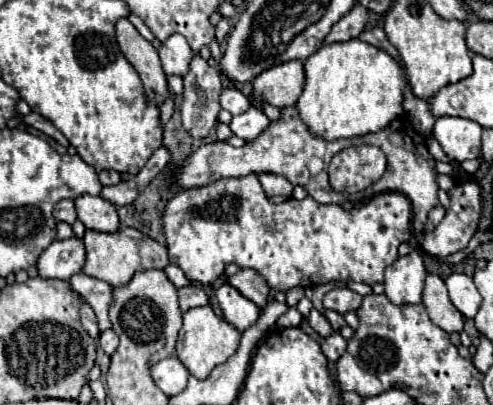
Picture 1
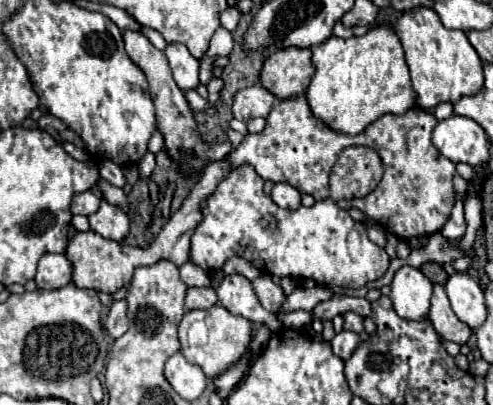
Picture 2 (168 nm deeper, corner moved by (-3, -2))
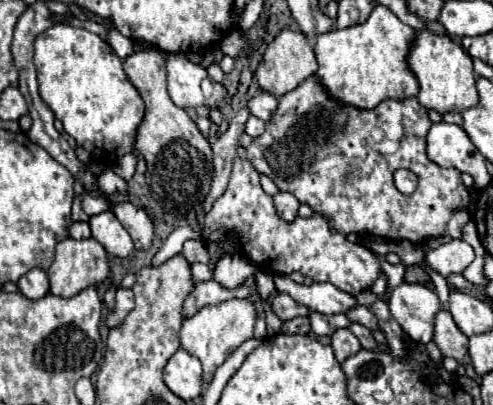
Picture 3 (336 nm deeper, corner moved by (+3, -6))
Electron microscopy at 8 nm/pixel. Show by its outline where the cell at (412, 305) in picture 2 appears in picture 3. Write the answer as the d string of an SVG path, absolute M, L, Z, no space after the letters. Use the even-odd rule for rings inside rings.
M403 282L393 288L389 298L391 316L401 328L417 342L431 342L433 338L433 316L439 312L441 302L437 294L423 284Z

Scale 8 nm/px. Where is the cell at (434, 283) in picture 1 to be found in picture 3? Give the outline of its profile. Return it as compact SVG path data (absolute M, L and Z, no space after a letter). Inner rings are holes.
M443 308L435 316L433 342L443 352L443 356L461 360L467 354L467 336L457 328L457 324L453 322L453 316Z

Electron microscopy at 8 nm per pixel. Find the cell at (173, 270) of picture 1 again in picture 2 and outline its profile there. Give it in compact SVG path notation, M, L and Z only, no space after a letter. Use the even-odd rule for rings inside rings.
M185 262L181 266L181 280L187 286L207 286L209 284L209 276L203 268L199 268L195 262Z

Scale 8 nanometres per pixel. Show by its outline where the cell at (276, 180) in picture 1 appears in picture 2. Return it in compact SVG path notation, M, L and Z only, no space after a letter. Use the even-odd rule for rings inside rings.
M275 184L271 198L277 206L287 210L297 210L301 206L301 194L291 184Z

